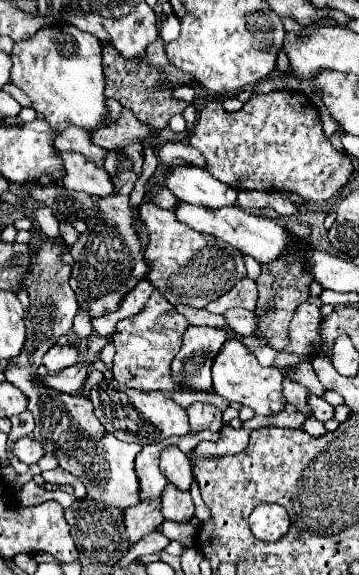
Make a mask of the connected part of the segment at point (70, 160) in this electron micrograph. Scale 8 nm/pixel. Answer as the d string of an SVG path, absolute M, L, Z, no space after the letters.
M61 151L59 155L65 167L65 179L63 179L65 189L83 191L95 197L103 197L113 191L113 183L103 167L97 167L93 161L89 161L81 153Z

